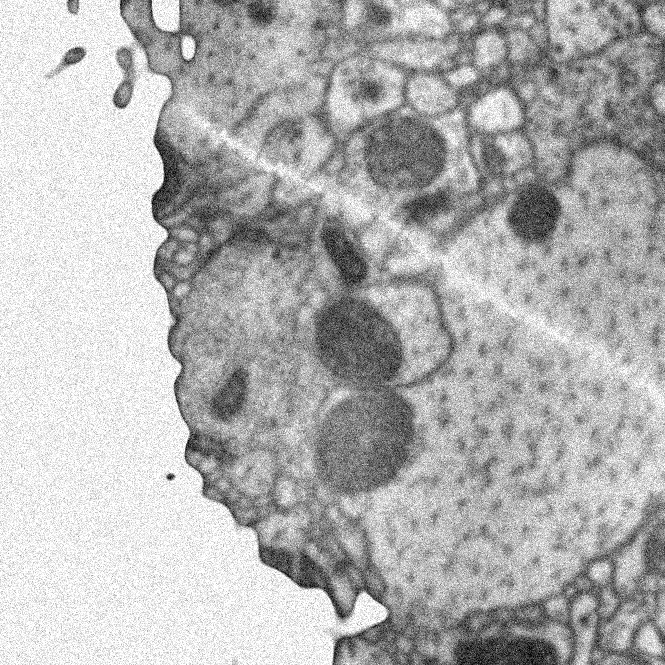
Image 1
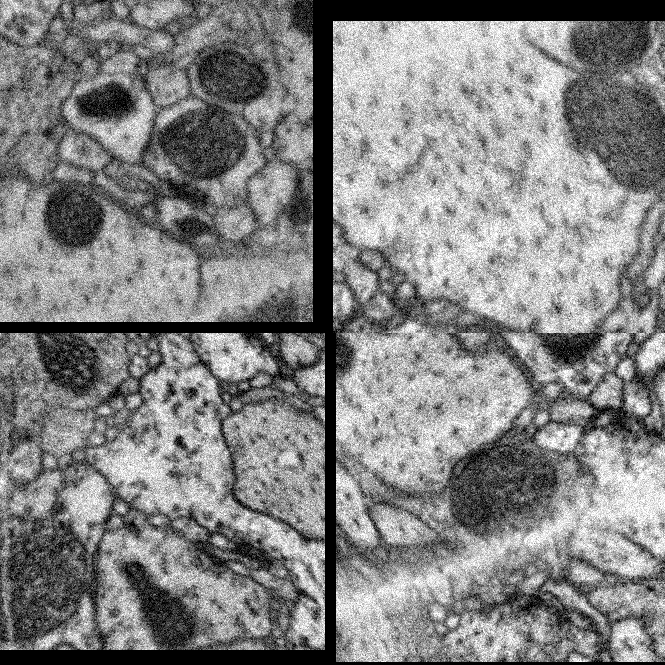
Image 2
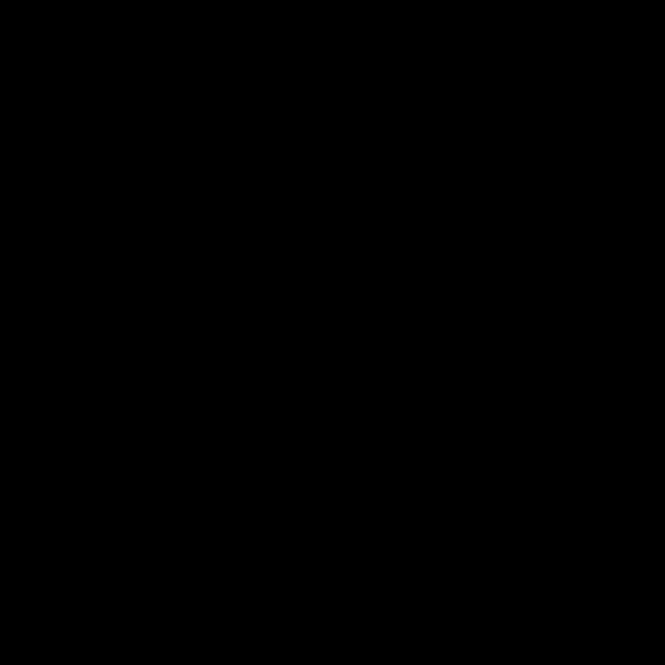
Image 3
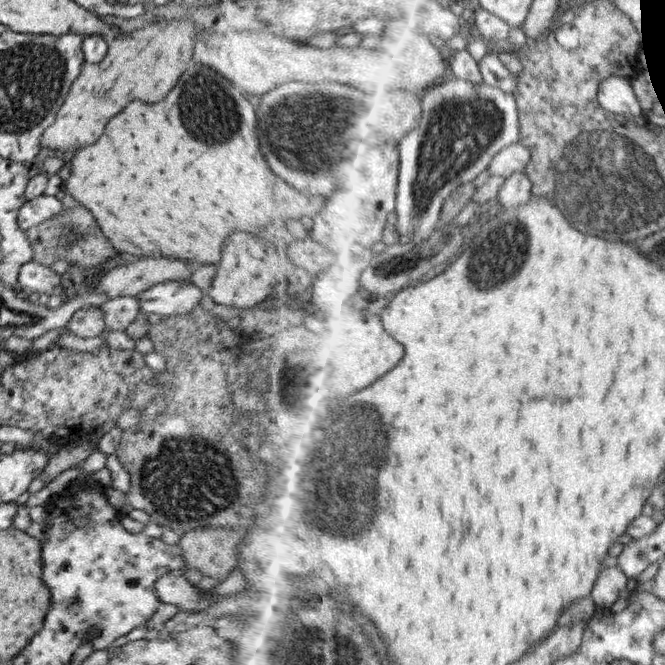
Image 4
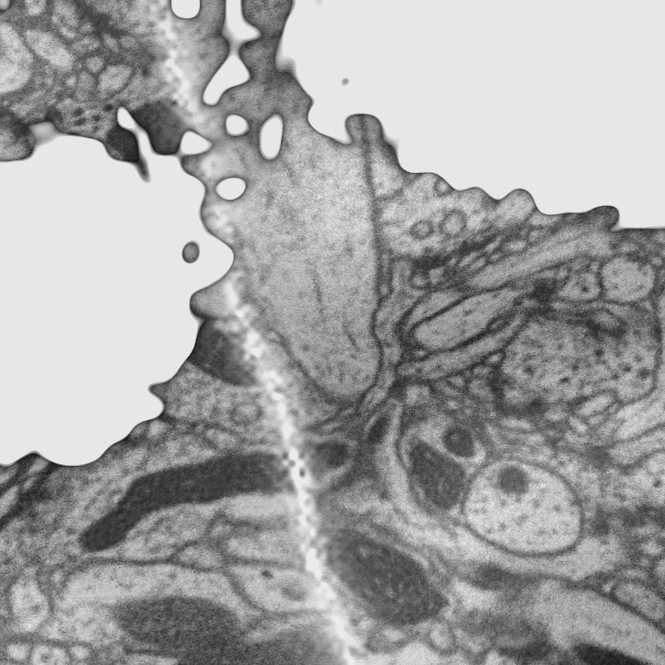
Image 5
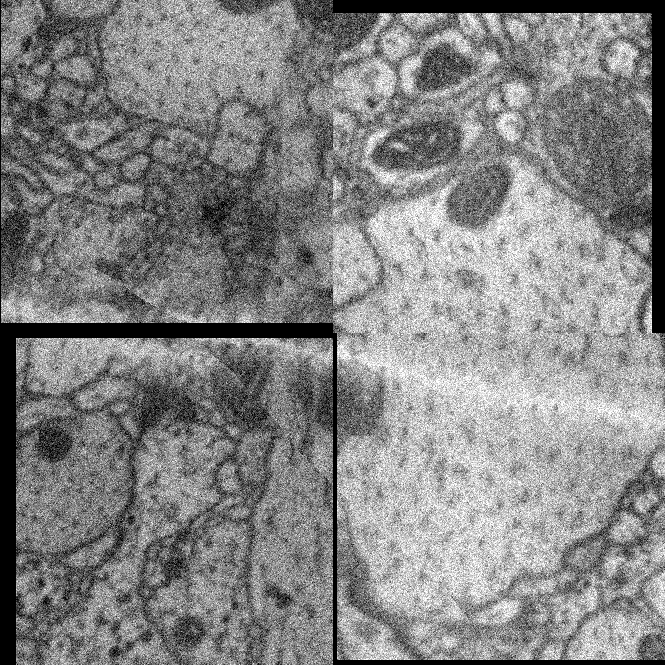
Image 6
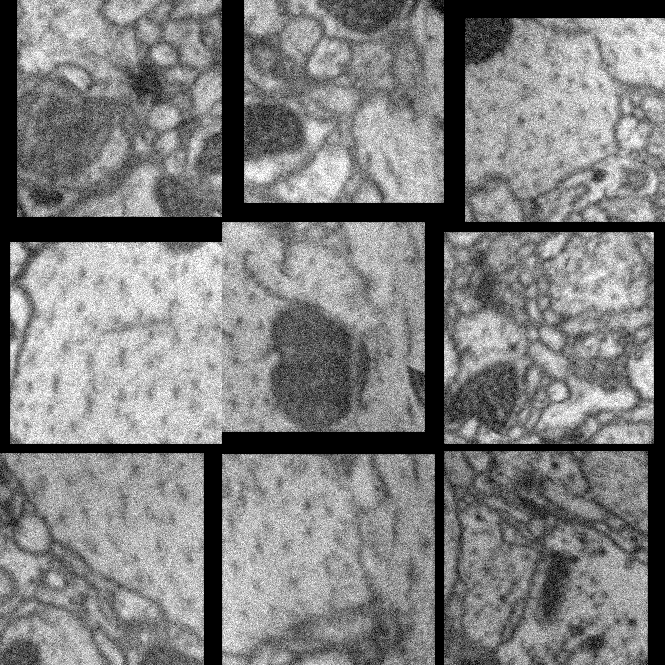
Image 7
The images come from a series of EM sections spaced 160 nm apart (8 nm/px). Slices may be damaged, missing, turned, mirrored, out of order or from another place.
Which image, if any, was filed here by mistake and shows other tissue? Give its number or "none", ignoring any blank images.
5

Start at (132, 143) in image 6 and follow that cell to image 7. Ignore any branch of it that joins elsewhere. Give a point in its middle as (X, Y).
(640, 213)

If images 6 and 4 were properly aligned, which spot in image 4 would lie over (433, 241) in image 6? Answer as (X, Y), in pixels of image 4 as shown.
(448, 327)

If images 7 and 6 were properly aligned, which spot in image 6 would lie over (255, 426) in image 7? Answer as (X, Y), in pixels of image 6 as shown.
(406, 455)

